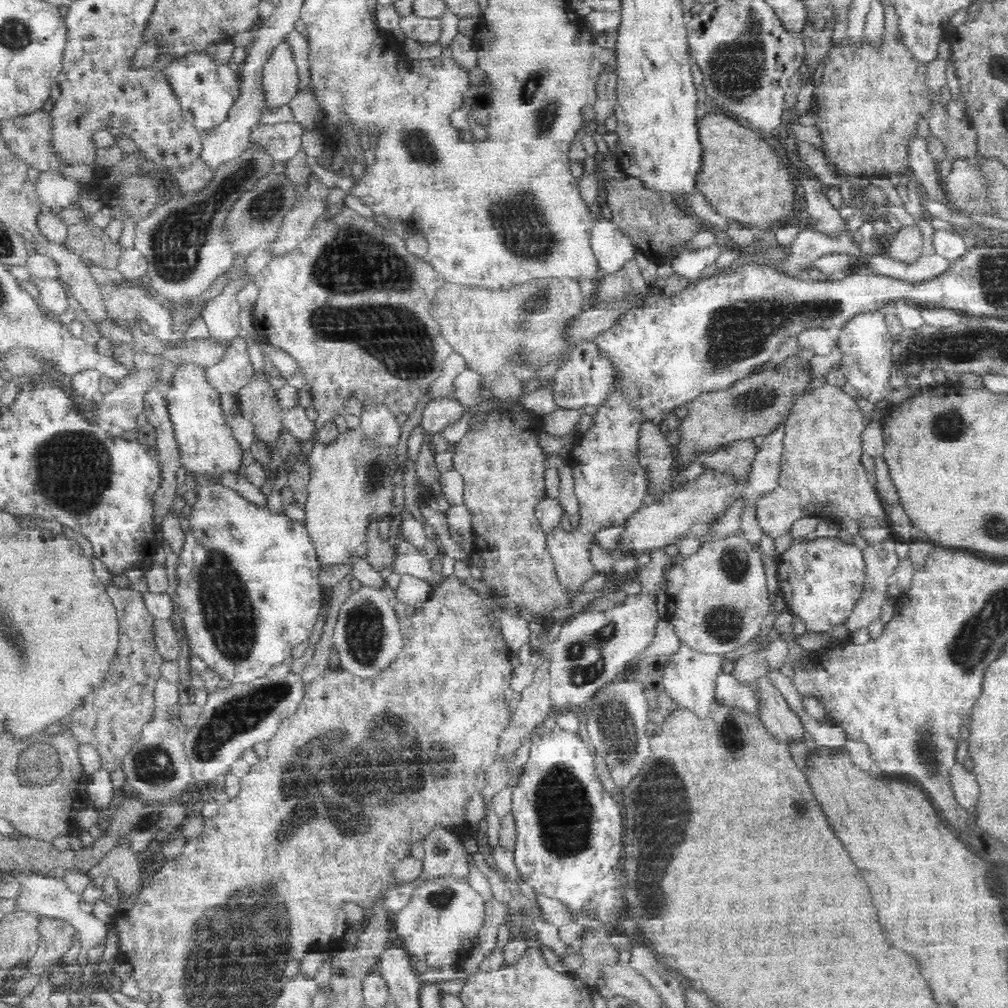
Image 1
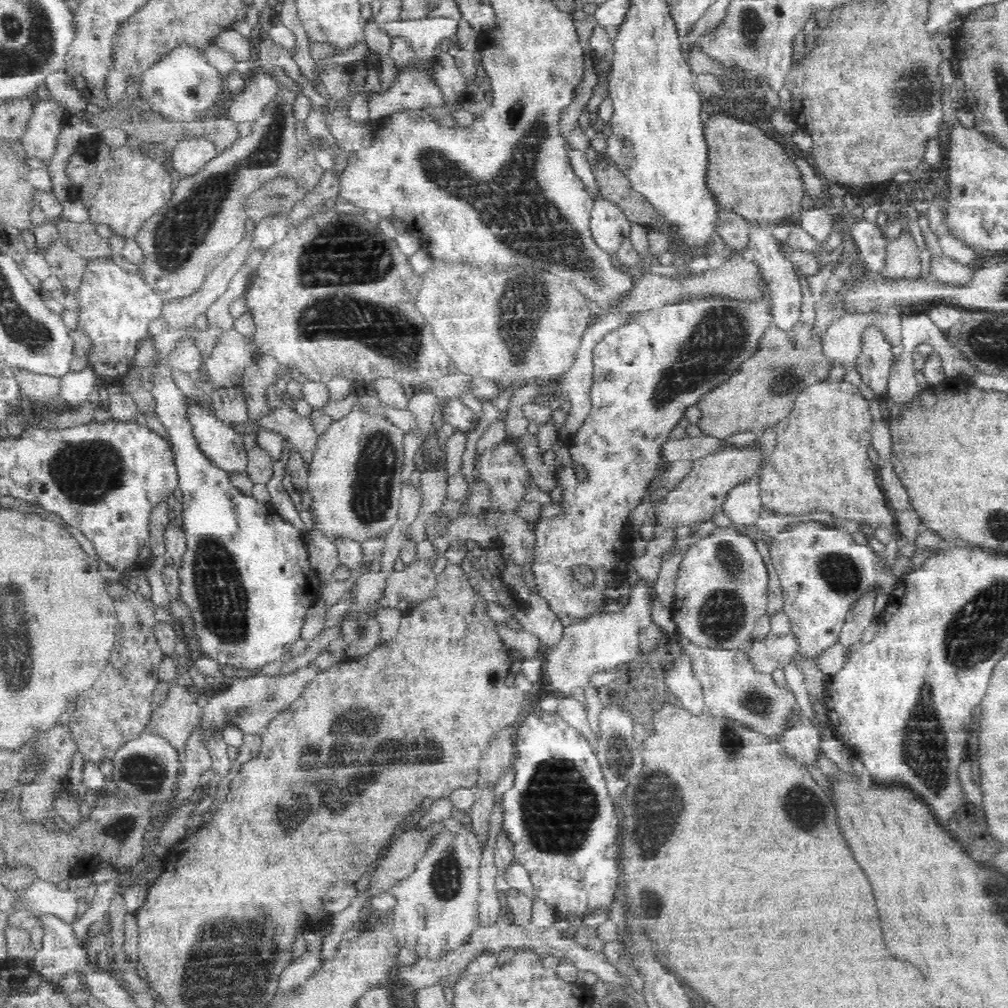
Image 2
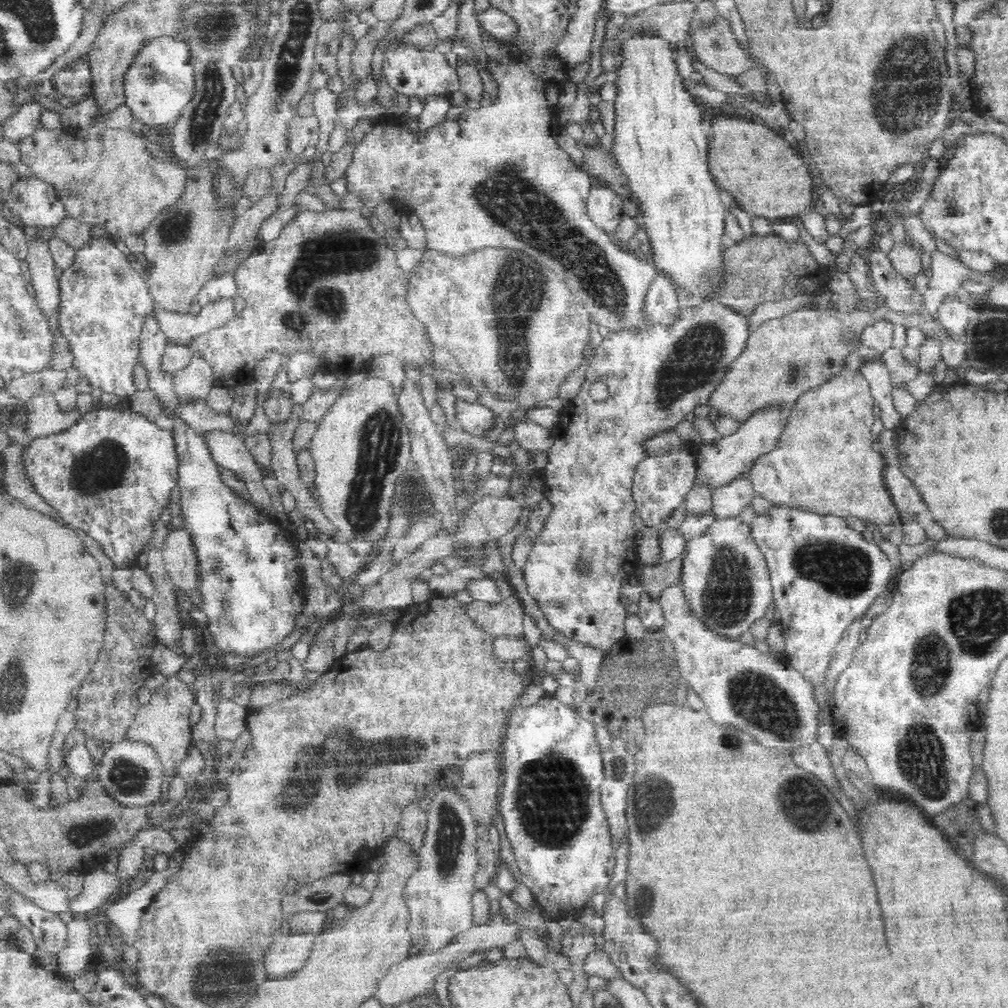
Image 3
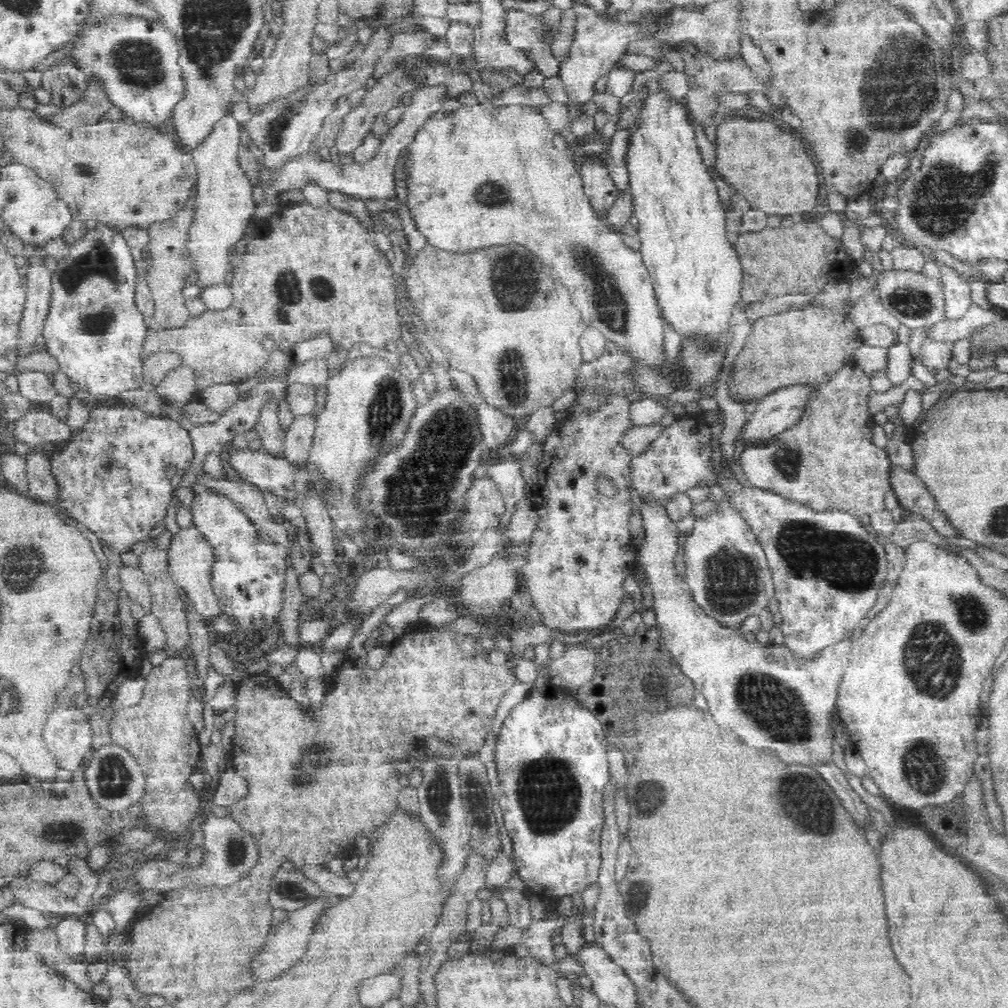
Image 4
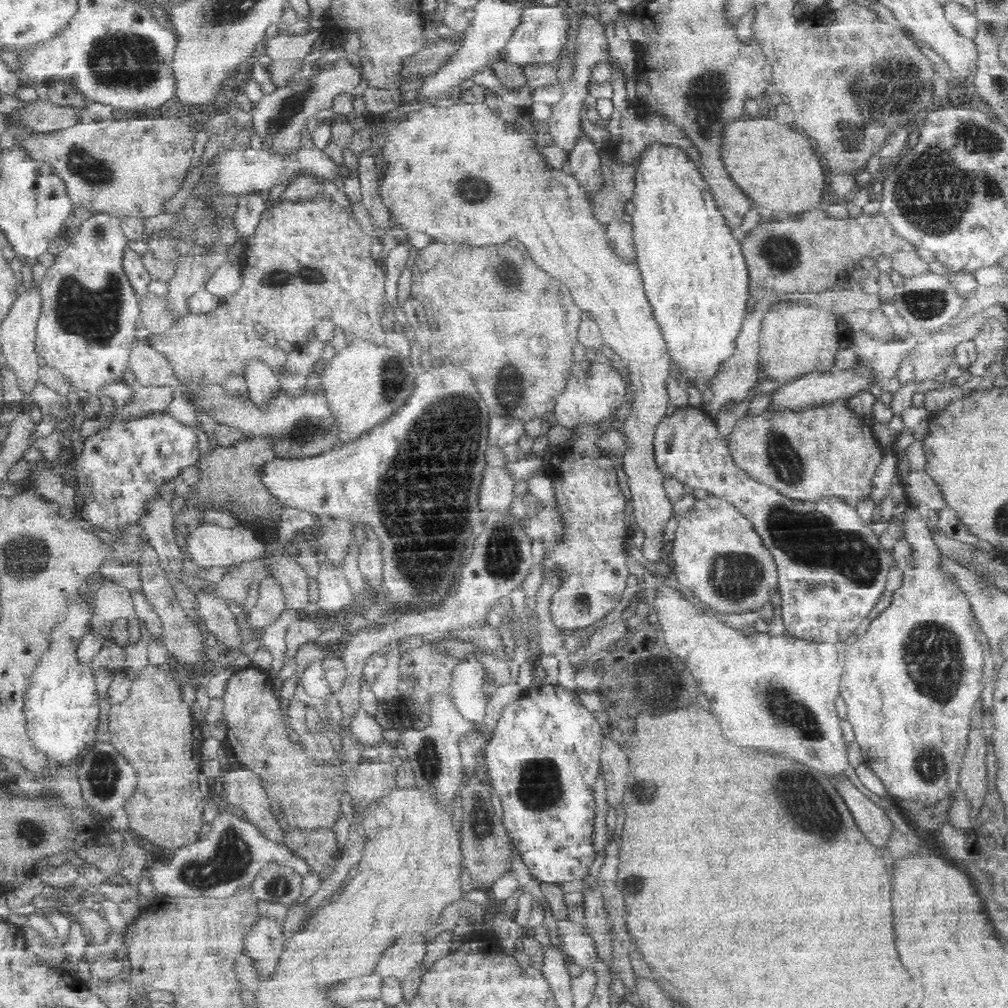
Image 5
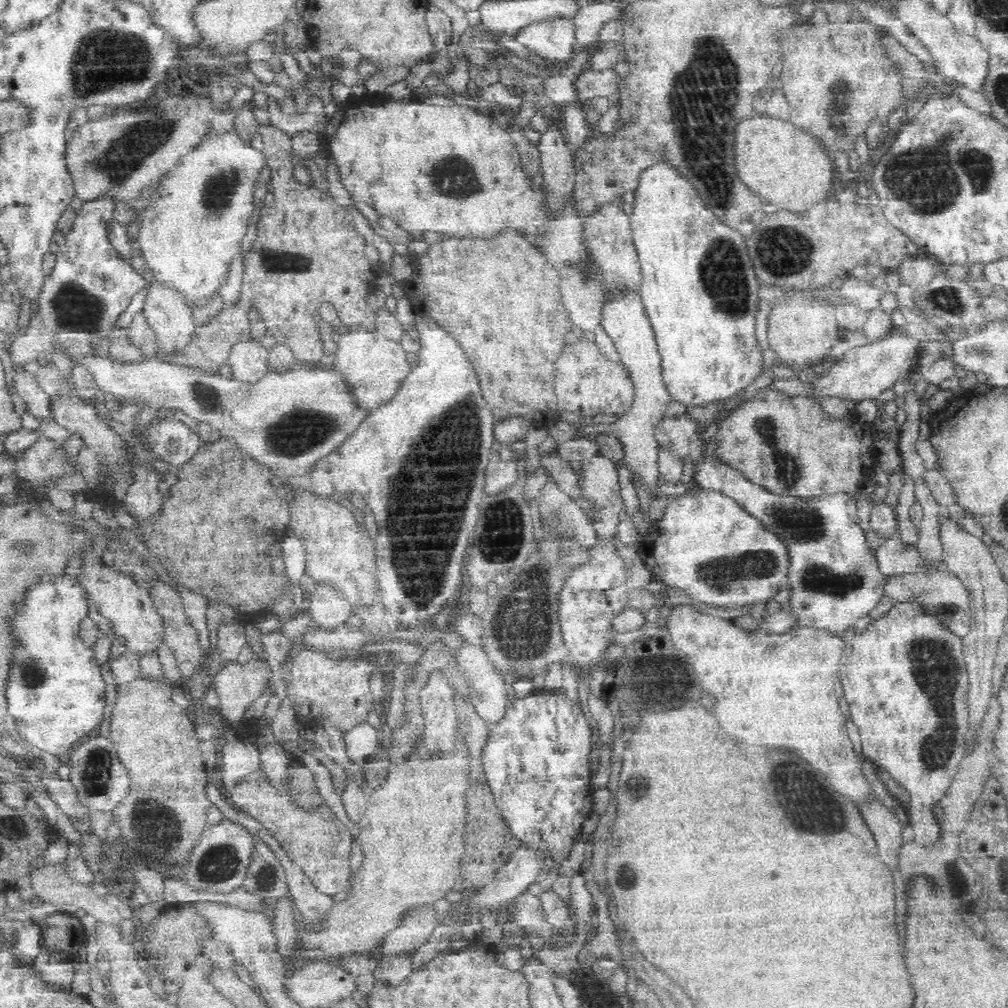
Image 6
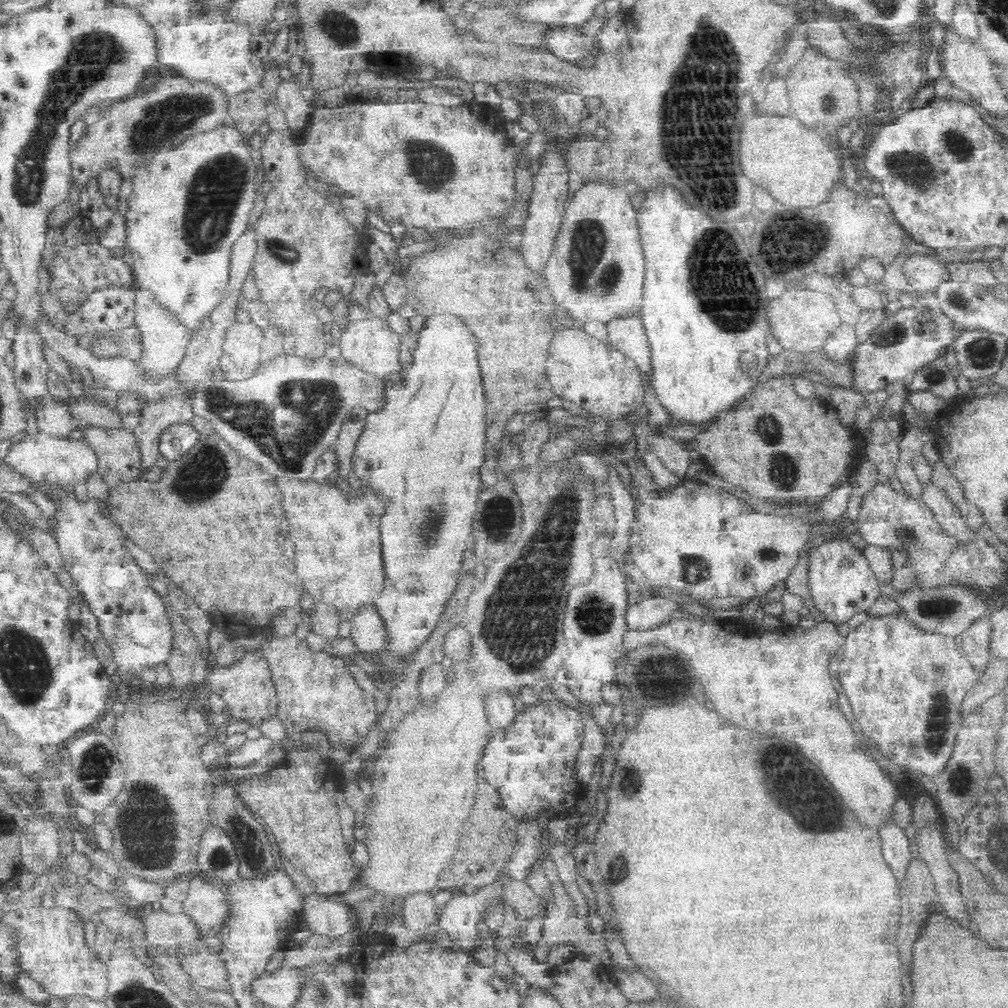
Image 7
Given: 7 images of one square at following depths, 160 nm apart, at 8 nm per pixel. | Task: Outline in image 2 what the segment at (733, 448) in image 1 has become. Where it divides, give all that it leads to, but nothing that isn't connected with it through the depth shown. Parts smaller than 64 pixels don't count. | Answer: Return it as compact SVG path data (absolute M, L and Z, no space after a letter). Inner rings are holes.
M700 434L698 438L682 438L680 440L668 440L662 444L660 458L668 462L679 460L696 460L697 458L708 456L724 448L726 443L714 436L704 436Z

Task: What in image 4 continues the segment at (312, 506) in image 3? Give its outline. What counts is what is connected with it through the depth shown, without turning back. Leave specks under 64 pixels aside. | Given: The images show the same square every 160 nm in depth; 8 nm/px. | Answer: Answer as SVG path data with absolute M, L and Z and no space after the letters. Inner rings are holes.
M268 399L260 410L260 416L253 429L259 434L262 442L262 450L274 457L284 457L284 438L286 432L282 430L278 419L278 399Z

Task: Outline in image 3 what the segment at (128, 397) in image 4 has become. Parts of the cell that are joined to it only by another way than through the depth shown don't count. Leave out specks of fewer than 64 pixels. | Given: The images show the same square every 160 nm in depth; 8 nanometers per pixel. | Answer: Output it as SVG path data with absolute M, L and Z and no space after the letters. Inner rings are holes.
M178 403L178 408L174 410L174 417L178 422L192 428L200 434L229 431L239 420L230 419L224 414L214 413L206 406L206 403Z

